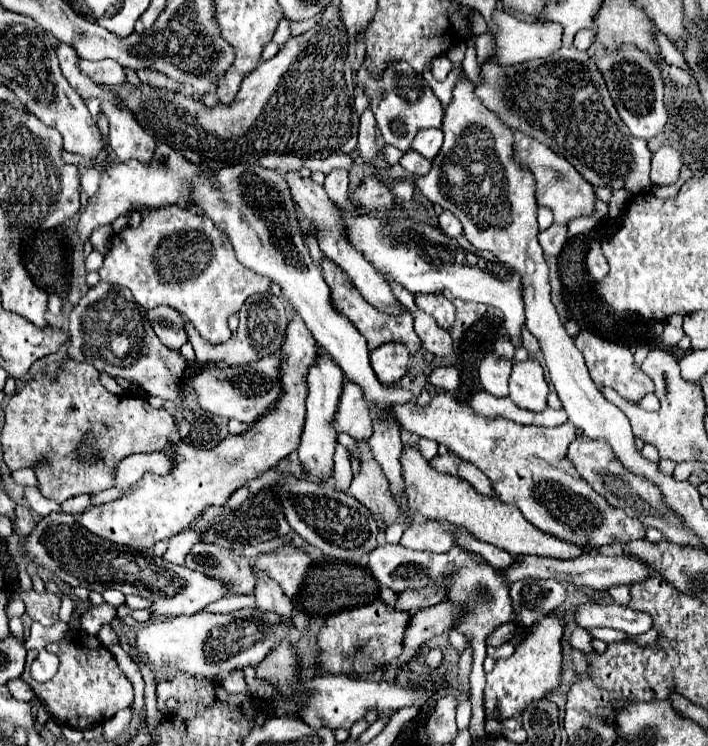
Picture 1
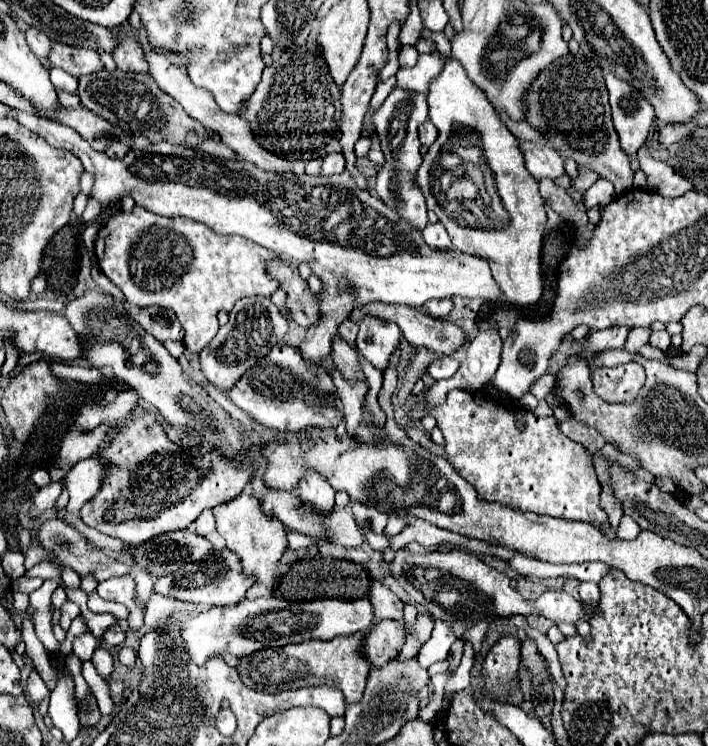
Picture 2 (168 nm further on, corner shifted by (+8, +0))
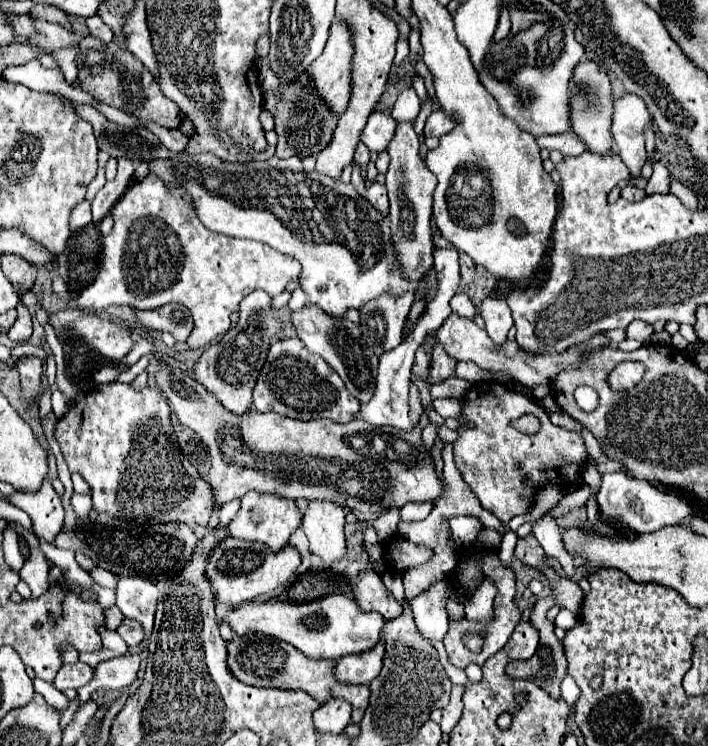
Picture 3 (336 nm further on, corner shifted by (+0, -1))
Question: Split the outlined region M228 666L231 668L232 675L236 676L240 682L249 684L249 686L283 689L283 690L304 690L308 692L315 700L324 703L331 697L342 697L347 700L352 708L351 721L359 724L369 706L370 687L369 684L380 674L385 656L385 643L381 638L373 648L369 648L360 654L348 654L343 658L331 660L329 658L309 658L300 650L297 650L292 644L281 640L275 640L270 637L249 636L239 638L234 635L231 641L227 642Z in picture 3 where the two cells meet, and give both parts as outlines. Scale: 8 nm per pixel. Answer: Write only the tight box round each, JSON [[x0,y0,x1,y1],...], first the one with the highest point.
[[227,635,370,724],[335,638,385,684]]

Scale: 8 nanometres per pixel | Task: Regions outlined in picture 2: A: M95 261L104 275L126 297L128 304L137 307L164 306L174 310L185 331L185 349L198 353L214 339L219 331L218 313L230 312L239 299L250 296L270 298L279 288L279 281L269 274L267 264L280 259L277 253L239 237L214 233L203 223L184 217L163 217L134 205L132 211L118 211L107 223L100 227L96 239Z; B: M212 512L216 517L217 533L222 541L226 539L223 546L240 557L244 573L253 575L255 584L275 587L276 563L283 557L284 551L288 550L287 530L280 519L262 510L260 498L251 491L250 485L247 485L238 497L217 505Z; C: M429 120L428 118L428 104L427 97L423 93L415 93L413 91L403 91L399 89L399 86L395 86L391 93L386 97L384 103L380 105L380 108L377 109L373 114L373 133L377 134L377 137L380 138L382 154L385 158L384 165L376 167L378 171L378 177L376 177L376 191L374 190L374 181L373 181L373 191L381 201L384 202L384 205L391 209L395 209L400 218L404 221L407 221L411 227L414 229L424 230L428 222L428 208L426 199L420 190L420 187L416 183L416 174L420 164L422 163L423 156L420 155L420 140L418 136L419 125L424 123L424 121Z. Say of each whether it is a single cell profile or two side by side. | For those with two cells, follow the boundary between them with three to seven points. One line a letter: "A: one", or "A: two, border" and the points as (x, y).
A: one
B: one
C: one

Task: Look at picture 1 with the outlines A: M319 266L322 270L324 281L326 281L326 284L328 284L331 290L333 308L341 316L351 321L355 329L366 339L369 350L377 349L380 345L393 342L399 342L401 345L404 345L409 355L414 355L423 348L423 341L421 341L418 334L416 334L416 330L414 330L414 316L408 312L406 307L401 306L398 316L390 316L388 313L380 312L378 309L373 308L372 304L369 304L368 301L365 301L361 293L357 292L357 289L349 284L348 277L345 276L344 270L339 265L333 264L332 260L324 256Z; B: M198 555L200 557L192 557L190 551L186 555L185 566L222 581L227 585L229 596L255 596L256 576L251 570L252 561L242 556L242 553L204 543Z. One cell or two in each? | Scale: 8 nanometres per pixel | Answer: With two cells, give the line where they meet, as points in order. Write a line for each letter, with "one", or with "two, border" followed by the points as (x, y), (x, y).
A: one
B: one

